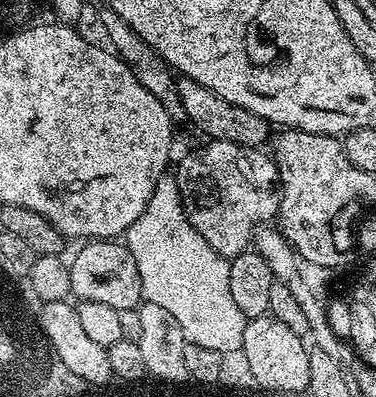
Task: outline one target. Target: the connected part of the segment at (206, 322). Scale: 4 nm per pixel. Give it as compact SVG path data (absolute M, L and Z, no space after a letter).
M174 177L160 178L149 204L145 204L145 212L141 212L141 216L137 216L135 223L128 228L125 241L133 252L133 260L137 260L137 272L141 272L143 298L165 308L165 312L169 312L169 316L177 320L188 342L201 348L215 350L224 356L230 356L234 350L235 353L242 351L243 333L248 319L243 317L241 308L237 308L233 295L229 292L231 263L228 259L222 258L216 250L209 248L209 244L197 233L193 224L189 224Z

